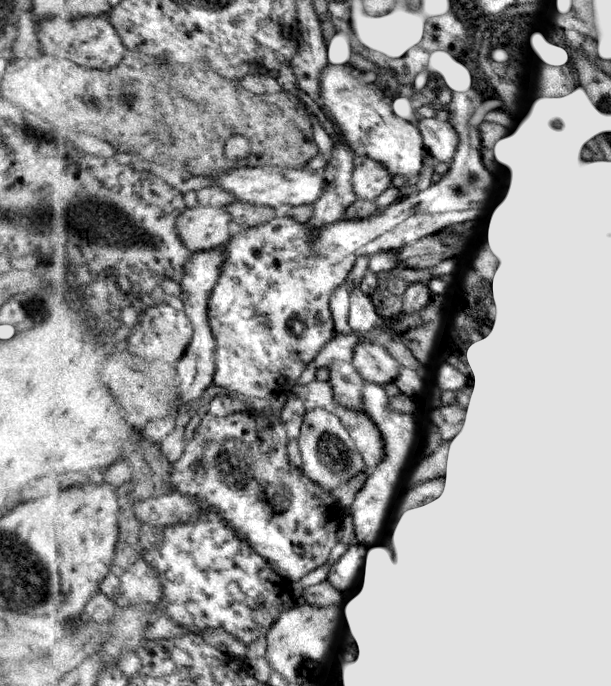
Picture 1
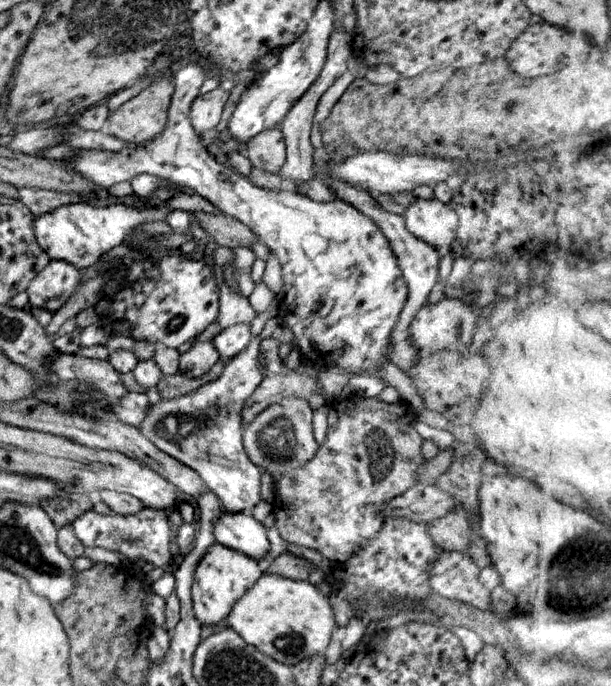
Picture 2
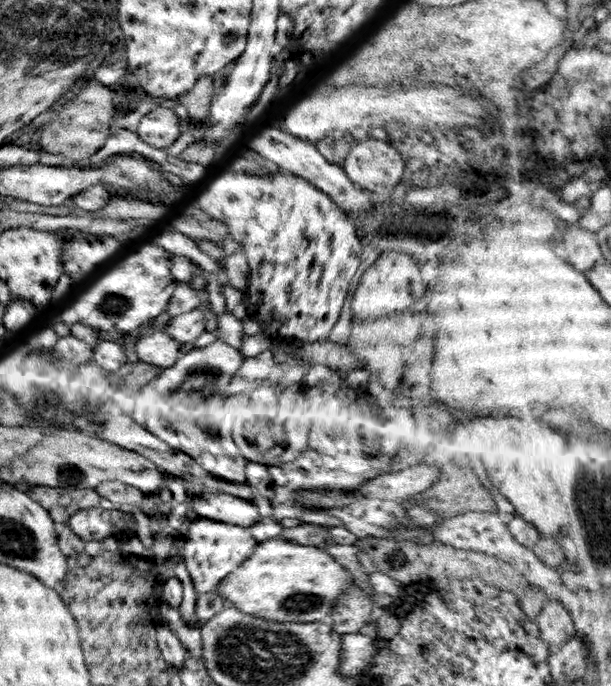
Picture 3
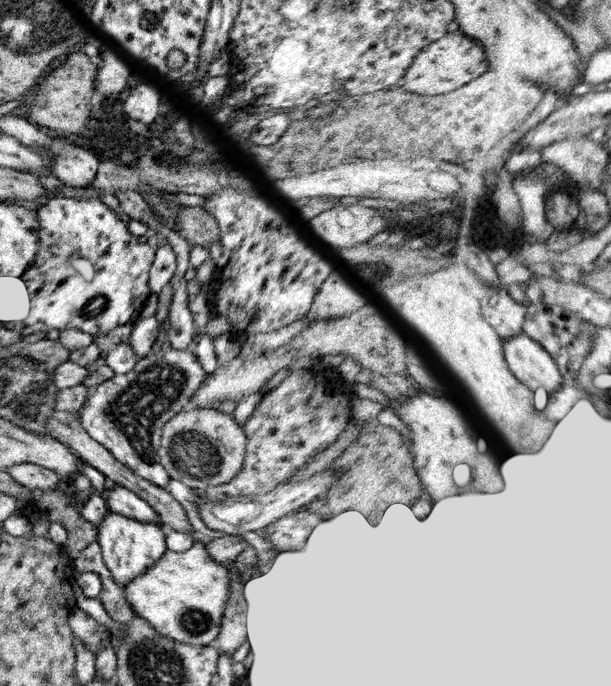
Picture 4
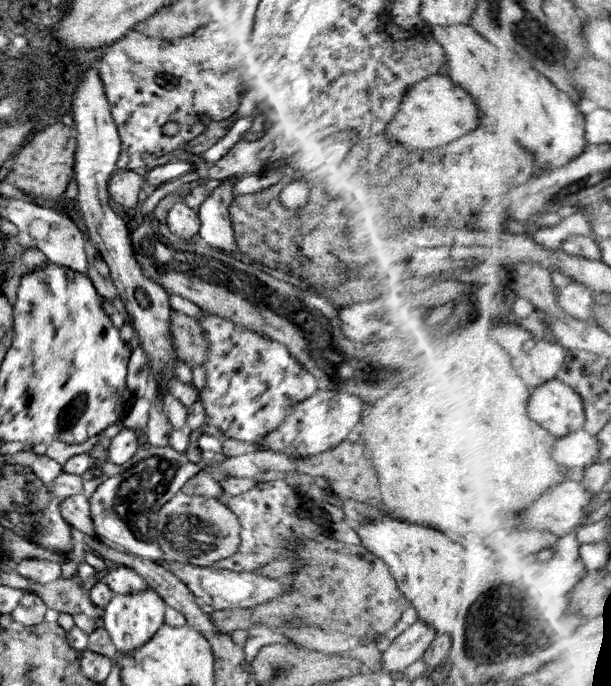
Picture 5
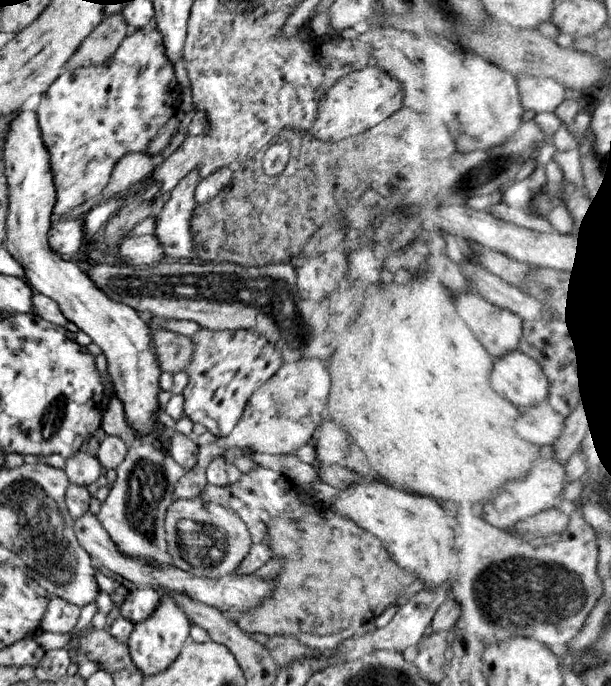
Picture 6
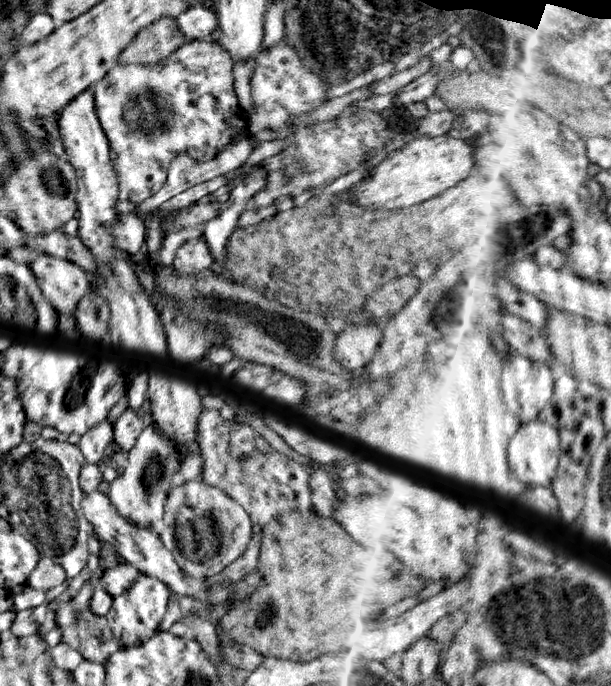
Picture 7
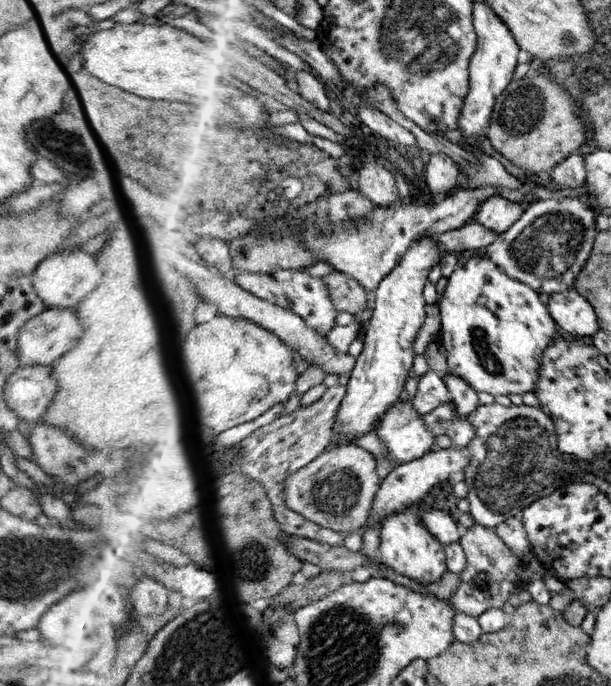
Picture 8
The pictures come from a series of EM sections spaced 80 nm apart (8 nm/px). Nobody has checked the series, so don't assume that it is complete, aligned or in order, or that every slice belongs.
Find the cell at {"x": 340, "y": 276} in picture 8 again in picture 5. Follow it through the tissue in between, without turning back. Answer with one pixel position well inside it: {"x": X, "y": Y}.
{"x": 191, "y": 345}

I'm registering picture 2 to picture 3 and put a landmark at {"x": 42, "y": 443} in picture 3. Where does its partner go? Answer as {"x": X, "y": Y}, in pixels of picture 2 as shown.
{"x": 45, "y": 447}

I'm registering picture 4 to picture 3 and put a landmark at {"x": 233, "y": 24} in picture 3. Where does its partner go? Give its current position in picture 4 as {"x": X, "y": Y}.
{"x": 184, "y": 43}

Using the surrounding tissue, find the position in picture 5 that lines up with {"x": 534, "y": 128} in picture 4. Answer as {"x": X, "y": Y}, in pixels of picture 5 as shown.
{"x": 544, "y": 184}

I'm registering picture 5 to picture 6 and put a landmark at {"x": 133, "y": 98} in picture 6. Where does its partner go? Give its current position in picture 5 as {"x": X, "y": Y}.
{"x": 196, "y": 84}

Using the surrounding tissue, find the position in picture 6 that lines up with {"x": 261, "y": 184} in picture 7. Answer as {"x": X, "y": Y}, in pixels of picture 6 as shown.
{"x": 208, "y": 157}

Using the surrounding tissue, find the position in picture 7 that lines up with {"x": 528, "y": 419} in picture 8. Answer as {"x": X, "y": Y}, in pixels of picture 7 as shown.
{"x": 37, "y": 455}

